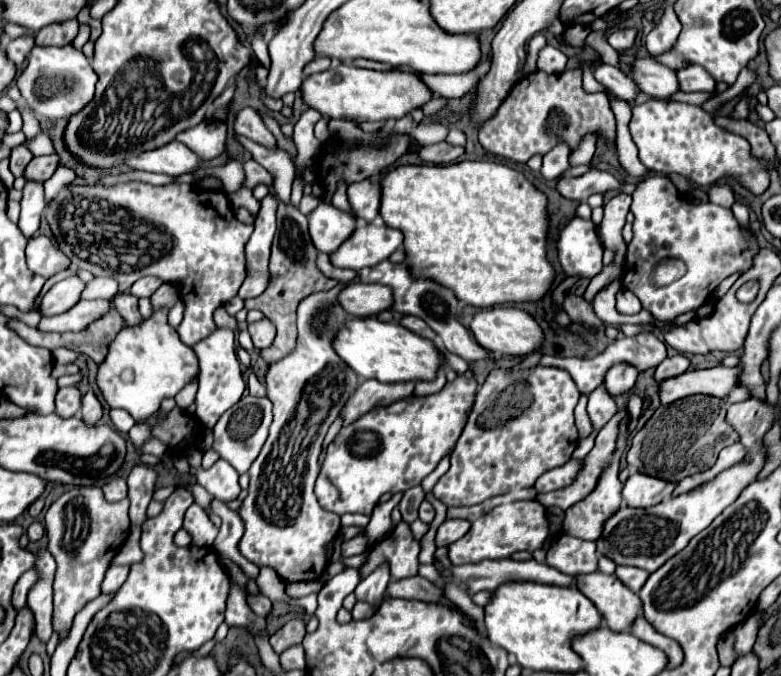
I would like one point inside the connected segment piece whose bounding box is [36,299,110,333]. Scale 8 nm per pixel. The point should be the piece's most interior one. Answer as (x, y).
(75, 319)

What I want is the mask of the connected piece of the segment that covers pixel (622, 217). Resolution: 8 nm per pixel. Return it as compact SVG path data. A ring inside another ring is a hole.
M626 193L614 195L606 205L604 205L604 219L600 223L600 237L602 245L610 251L614 251L614 265L622 269L624 265L624 255L626 255L626 243L622 239L622 227L626 223L626 215L630 211L632 197Z

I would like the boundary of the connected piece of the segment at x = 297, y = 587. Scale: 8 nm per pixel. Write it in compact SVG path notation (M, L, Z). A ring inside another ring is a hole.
M318 579L318 581L312 581L312 583L294 583L294 585L288 585L286 591L292 595L292 597L304 597L308 593L318 593L324 585L324 579Z

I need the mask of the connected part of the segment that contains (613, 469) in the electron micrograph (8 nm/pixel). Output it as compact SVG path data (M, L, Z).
M620 423L620 447L616 449L616 455L612 455L608 471L604 471L600 483L596 485L596 491L592 491L588 499L582 499L580 503L564 511L564 533L586 541L596 541L602 533L606 519L618 511L622 485L618 481L618 461L622 457L624 445L626 445L624 423Z

